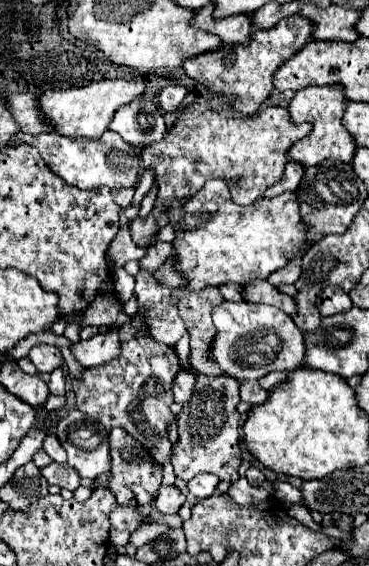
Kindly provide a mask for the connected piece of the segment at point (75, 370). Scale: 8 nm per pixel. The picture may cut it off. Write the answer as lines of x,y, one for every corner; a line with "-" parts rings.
62,347
60,348
60,351
69,369
69,380
73,381
76,378
79,378
79,375
81,375
84,368
76,361
69,348

